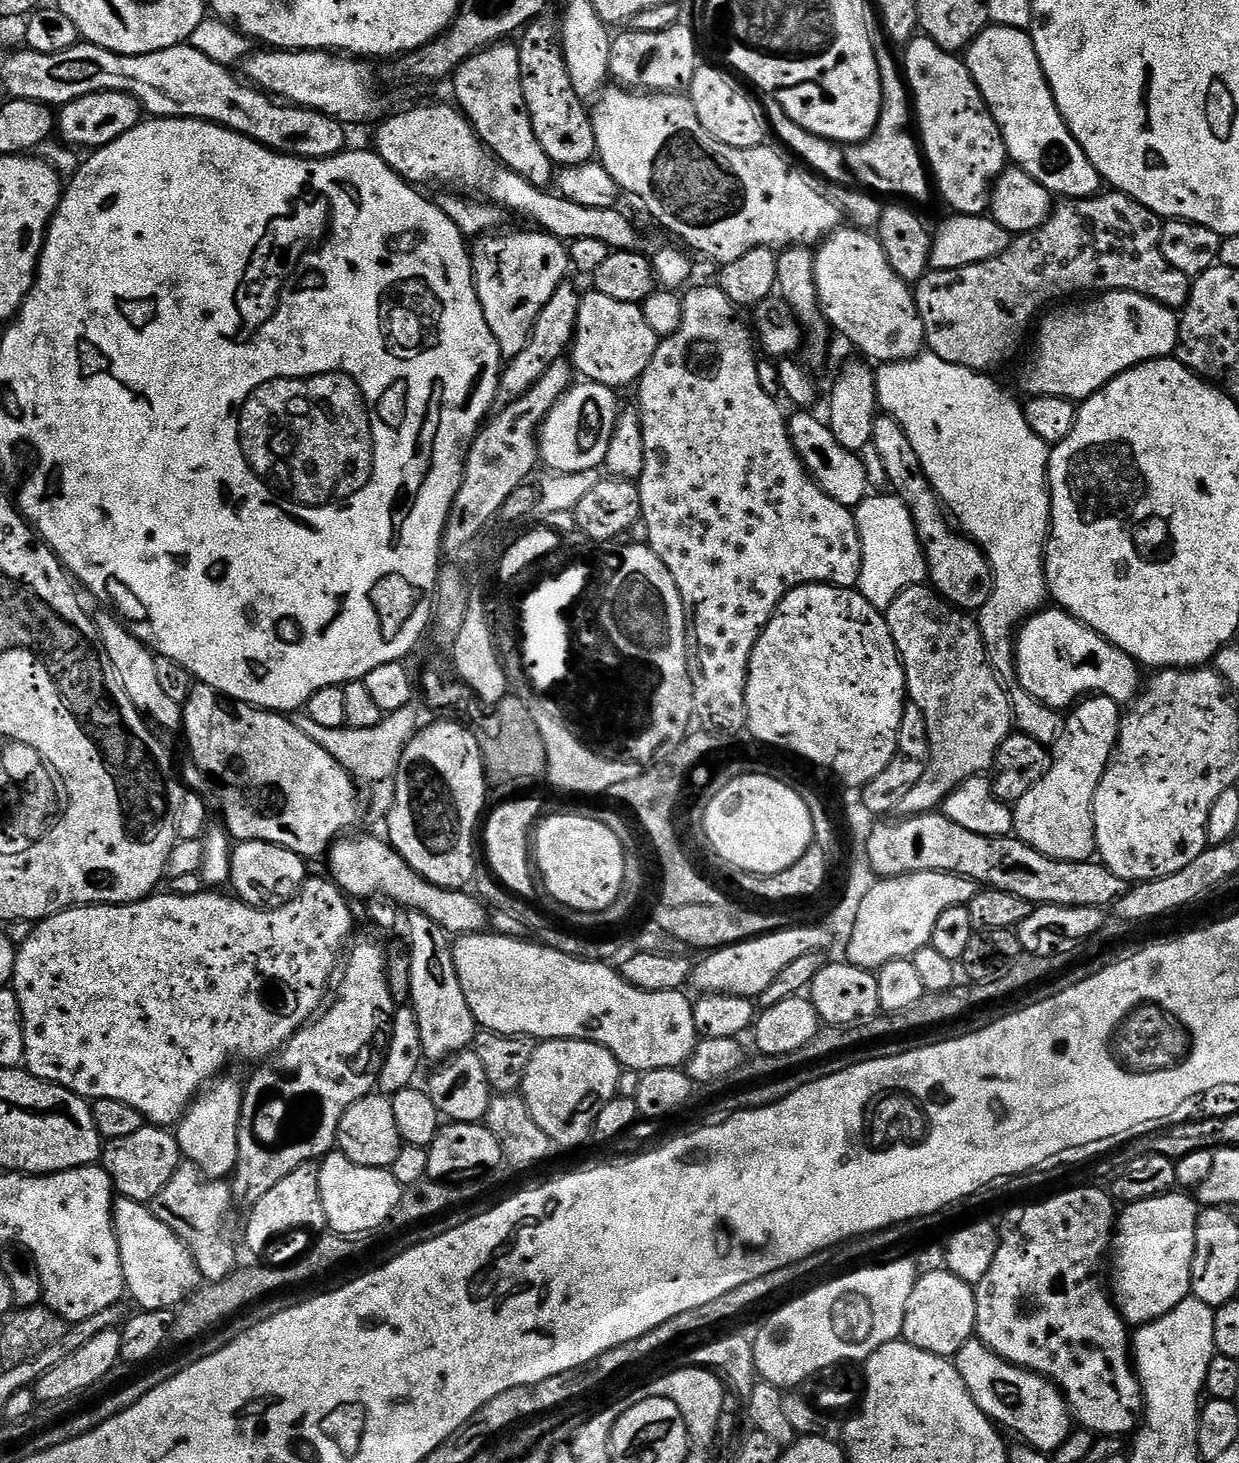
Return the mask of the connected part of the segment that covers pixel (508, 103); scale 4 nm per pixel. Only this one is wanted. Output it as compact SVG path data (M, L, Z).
M497 42L483 52L476 52L456 67L455 103L467 116L472 129L480 135L480 140L491 155L511 172L526 178L526 182L547 189L554 180L554 165L546 150L542 150L542 142L538 142L538 134L534 134L534 126L526 110L526 98L522 94L520 49L515 43L508 43L512 42Z

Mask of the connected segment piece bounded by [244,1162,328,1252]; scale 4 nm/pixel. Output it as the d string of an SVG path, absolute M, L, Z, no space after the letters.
M313 1162L298 1166L298 1170L294 1170L286 1178L282 1178L282 1182L278 1182L278 1186L271 1188L267 1194L262 1194L262 1198L258 1198L258 1202L251 1205L248 1216L248 1225L244 1228L244 1240L248 1243L248 1248L252 1252L260 1252L275 1236L280 1236L283 1232L288 1232L291 1228L320 1228L316 1230L324 1230L328 1228L326 1222L326 1210L322 1210L322 1194L318 1194L318 1174L320 1173L319 1163Z

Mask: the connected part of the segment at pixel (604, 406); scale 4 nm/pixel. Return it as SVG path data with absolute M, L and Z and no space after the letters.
M576 382L568 393L550 410L538 433L540 460L553 473L595 472L606 458L610 434L622 411L616 401L617 393L611 388L591 382Z

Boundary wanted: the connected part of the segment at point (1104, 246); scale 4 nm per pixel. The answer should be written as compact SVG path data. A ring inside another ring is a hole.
M1104 190L1095 196L1087 196L1081 200L1069 200L1064 198L1053 207L1052 212L1048 215L1048 221L1045 222L1042 227L1037 228L1035 232L1026 232L1017 235L1015 239L1013 239L1010 247L998 258L990 258L990 262L966 266L965 268L959 268L959 270L942 270L941 272L929 270L925 272L924 277L915 281L914 295L916 297L916 309L922 318L924 343L927 351L937 355L938 358L942 358L948 363L968 367L970 370L980 373L991 373L991 368L1000 368L1007 360L1015 358L1016 351L1020 348L1020 339L1023 338L1024 331L1027 330L1028 323L1030 323L1032 319L1035 321L1045 309L1060 302L1055 302L1055 300L1060 300L1063 296L1072 296L1075 292L1088 292L1084 294L1137 292L1146 298L1150 298L1154 302L1158 302L1162 306L1173 310L1182 310L1190 298L1193 277L1182 274L1182 270L1174 270L1174 266L1170 266L1170 262L1166 262L1166 258L1162 254L1162 246L1160 245L1161 223L1161 217L1155 216L1146 206L1142 206L1136 200L1131 200L1129 196L1125 196L1124 193L1115 190Z

